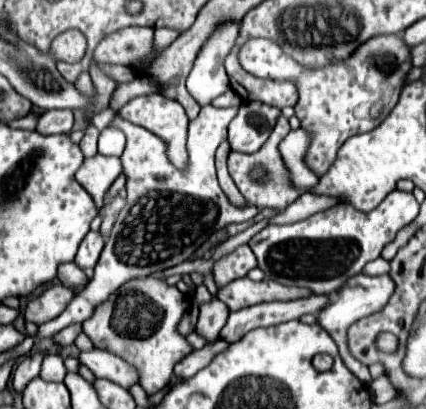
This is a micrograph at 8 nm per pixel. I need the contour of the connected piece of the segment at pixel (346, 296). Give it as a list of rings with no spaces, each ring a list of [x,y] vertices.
[[[360,273],[360,275],[352,277],[352,279],[340,289],[338,295],[332,297],[330,305],[328,305],[324,311],[318,313],[318,323],[330,333],[330,337],[332,337],[334,343],[338,345],[338,349],[340,349],[340,357],[342,357],[344,365],[346,365],[346,367],[348,367],[348,369],[350,369],[360,381],[364,381],[366,385],[372,381],[372,379],[370,379],[370,373],[368,373],[368,367],[362,365],[362,363],[358,363],[358,361],[350,355],[350,351],[348,351],[348,347],[346,347],[346,331],[348,331],[348,327],[350,327],[352,323],[356,323],[358,319],[368,317],[368,315],[380,311],[380,309],[388,303],[388,299],[390,299],[392,293],[394,293],[394,281],[392,281],[390,275],[368,277],[368,275],[362,275],[362,273]]]

